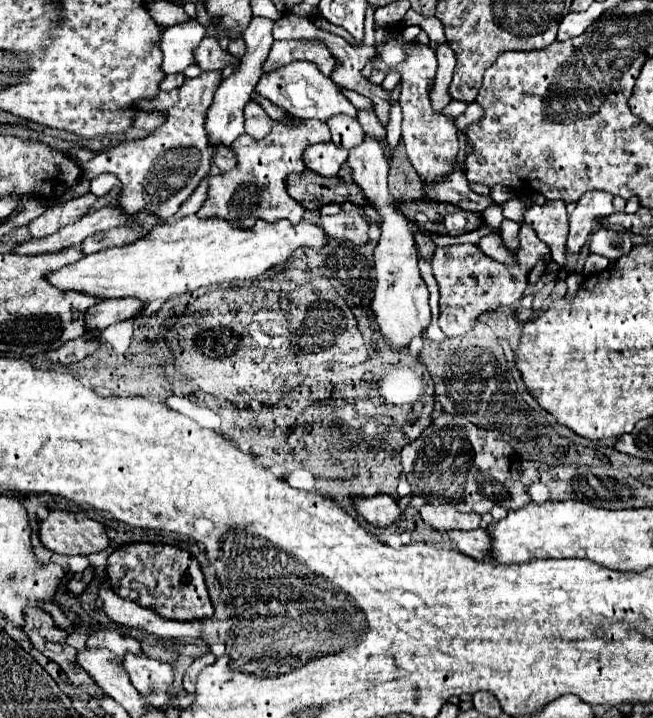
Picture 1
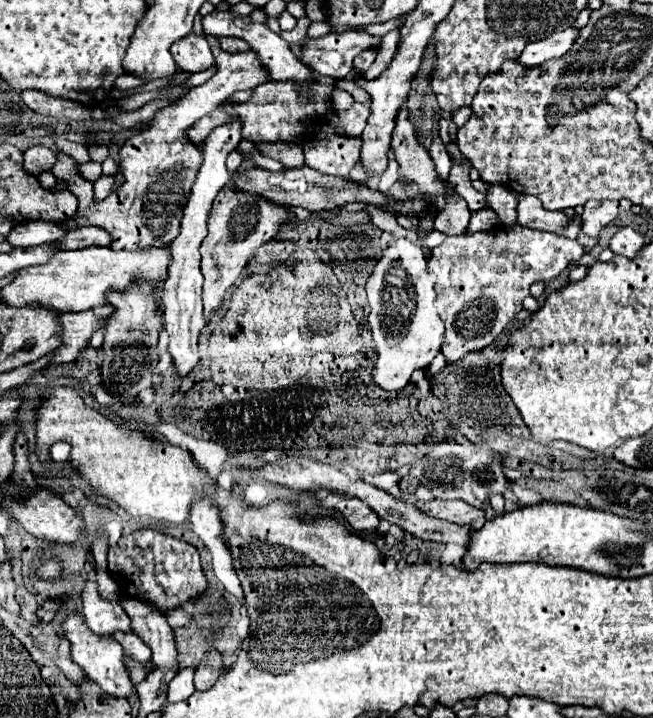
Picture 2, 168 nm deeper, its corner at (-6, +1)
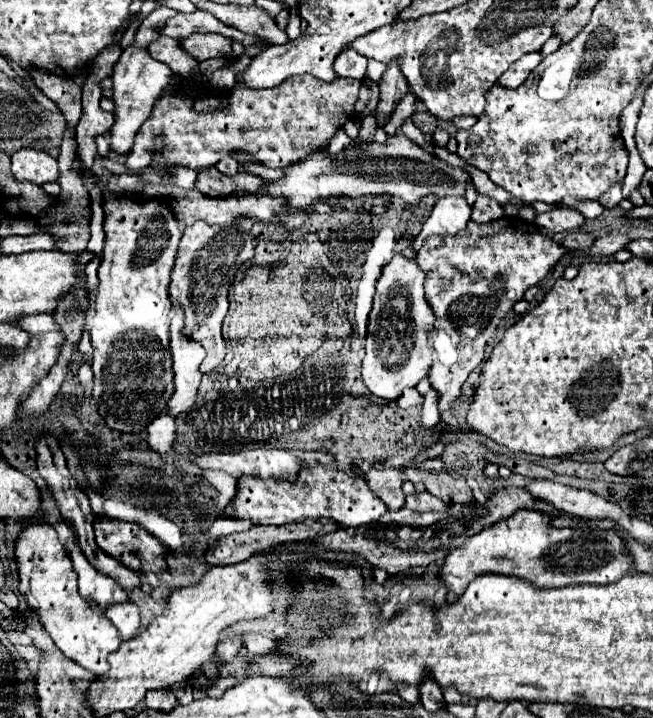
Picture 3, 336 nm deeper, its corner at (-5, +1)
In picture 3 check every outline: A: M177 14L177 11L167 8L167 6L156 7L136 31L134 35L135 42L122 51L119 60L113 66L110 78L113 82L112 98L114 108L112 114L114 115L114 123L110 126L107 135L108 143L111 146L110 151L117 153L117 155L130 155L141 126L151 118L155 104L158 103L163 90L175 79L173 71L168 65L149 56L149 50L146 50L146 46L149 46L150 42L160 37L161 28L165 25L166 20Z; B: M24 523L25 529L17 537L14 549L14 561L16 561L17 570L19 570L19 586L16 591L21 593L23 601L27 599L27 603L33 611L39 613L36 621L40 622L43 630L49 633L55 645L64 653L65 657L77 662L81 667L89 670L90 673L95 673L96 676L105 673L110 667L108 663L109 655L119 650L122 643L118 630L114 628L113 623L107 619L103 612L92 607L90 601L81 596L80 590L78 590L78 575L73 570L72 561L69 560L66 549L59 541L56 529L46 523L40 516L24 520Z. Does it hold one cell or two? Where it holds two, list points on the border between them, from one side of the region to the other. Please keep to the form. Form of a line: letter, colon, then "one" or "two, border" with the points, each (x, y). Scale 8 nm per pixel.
A: one
B: one

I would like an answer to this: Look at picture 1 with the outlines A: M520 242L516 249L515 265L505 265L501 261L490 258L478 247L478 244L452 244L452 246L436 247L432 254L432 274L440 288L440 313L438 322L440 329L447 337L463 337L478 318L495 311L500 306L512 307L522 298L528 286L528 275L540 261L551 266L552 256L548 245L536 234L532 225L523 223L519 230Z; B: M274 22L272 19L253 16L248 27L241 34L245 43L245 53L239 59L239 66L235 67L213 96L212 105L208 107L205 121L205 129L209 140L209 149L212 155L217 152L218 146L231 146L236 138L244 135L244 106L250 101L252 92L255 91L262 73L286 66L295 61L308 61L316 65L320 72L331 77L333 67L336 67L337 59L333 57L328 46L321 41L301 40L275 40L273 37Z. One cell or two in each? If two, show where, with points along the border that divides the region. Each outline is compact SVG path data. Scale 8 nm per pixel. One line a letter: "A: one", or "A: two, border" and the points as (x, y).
A: one
B: two, border (275, 41), (268, 50), (268, 55), (263, 63), (263, 72)

